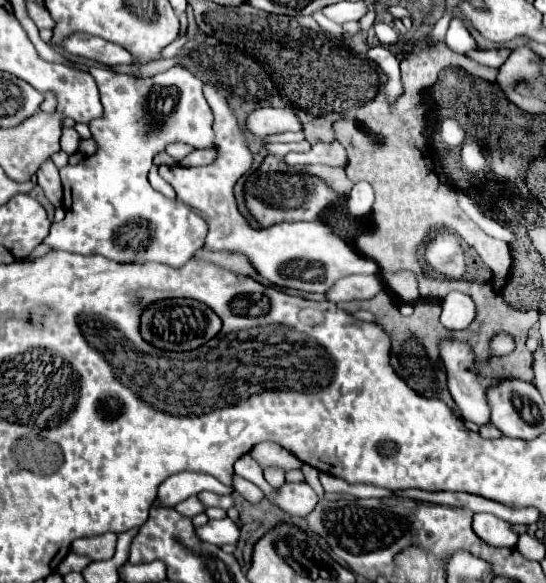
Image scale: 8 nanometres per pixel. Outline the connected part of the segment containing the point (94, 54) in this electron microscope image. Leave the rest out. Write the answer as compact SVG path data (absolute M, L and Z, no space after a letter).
M75 33L63 41L63 49L69 55L85 57L91 61L97 61L101 65L113 67L113 65L131 65L133 57L129 51L125 51L121 45L109 43L101 37L93 37L87 33Z

